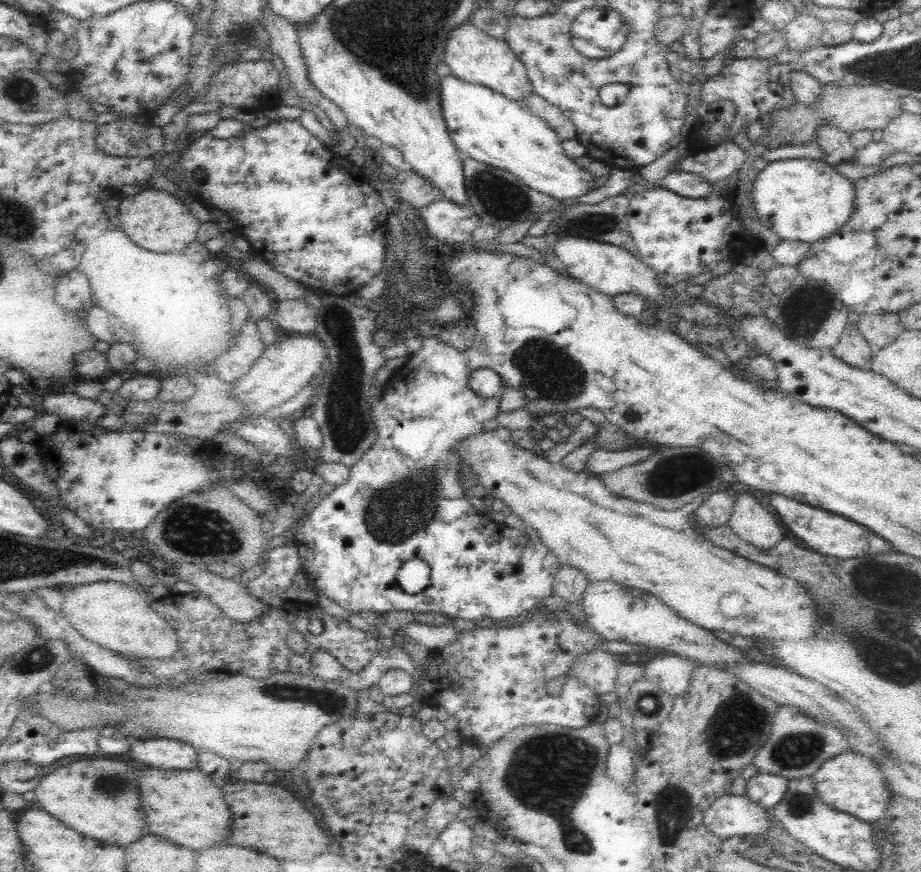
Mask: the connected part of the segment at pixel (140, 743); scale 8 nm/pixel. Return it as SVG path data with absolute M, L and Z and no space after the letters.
M148 738L136 740L130 746L130 756L142 764L180 770L196 766L196 752L190 744L168 740L168 738Z

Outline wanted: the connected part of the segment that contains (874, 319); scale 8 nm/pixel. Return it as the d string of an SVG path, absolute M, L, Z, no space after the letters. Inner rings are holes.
M894 313L884 315L862 314L856 323L862 338L876 348L890 346L903 331L899 318Z

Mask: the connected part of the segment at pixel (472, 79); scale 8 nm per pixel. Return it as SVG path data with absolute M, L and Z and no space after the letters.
M472 22L455 26L449 33L444 46L444 64L452 76L464 82L487 86L508 99L520 101L533 93L524 65L508 48L504 39L496 38L478 30Z

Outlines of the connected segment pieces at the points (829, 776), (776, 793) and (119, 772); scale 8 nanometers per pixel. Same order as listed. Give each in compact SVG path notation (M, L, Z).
M848 750L836 758L828 759L811 777L817 797L827 810L846 813L868 823L882 818L892 795L875 761L854 750Z
M758 772L745 781L744 795L768 810L783 797L788 782L781 776Z
M81 759L67 766L55 765L55 769L44 775L33 788L34 801L30 806L38 804L36 809L52 814L52 818L86 836L94 834L116 846L130 844L140 836L144 826L144 814L136 810L138 794L134 776L136 772L114 760Z

